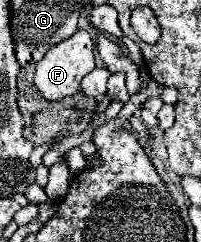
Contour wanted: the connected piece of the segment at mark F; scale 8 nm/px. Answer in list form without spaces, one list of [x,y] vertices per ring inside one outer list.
[[[77,30],[71,38],[49,48],[45,58],[37,64],[37,72],[35,72],[35,84],[37,84],[39,92],[43,94],[43,98],[61,100],[65,96],[75,94],[79,90],[83,76],[95,68],[93,48],[95,48],[95,44],[93,44],[93,38],[87,30]]]

